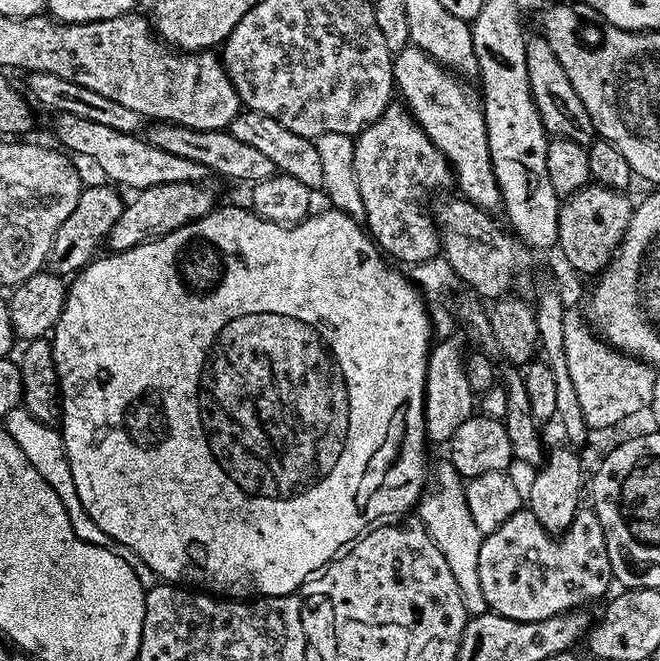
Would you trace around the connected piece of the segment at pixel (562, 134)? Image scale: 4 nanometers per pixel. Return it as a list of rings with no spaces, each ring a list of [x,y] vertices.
[[[536,34],[536,37],[528,40],[526,74],[530,78],[534,106],[542,118],[545,130],[553,137],[562,140],[585,146],[591,145],[596,131],[590,122],[590,114],[586,114],[586,106],[582,106],[582,98],[578,98],[578,94],[574,94],[574,86],[570,86],[570,78],[566,78],[566,70],[562,70],[562,62],[558,62],[554,50],[550,50],[543,35]]]

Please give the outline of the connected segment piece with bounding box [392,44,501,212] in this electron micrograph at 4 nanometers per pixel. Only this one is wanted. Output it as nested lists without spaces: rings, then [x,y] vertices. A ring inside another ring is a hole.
[[[410,44],[403,51],[397,53],[393,59],[392,75],[397,91],[402,94],[403,103],[408,108],[412,116],[420,124],[420,128],[430,138],[439,150],[449,160],[455,181],[460,184],[461,195],[478,205],[484,211],[492,212],[501,205],[500,188],[496,182],[496,176],[492,170],[492,158],[489,154],[488,131],[485,128],[483,107],[479,101],[474,100],[471,92],[462,84],[459,77],[447,72],[443,65],[436,60],[429,58],[428,55],[416,45]]]

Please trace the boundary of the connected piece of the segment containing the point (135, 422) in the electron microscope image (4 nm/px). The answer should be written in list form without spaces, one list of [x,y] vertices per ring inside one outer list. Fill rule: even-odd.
[[[217,207],[186,226],[165,236],[159,236],[157,240],[147,240],[144,244],[134,246],[125,252],[117,252],[113,256],[104,256],[101,260],[100,257],[93,259],[92,263],[75,273],[71,281],[73,284],[67,285],[64,309],[56,327],[50,333],[50,343],[56,367],[58,408],[62,413],[62,420],[64,416],[64,424],[62,423],[64,449],[70,474],[74,474],[74,490],[78,490],[78,498],[86,514],[94,518],[96,525],[106,534],[110,534],[110,538],[122,542],[122,546],[134,550],[134,554],[138,554],[138,558],[142,558],[142,562],[146,562],[146,566],[150,566],[150,570],[154,570],[154,574],[161,581],[177,586],[191,586],[196,590],[207,590],[212,594],[224,594],[227,593],[224,591],[227,590],[228,584],[240,584],[243,580],[249,580],[257,588],[260,596],[291,596],[299,593],[309,578],[331,564],[353,540],[360,539],[377,522],[385,518],[399,517],[396,515],[406,511],[407,508],[415,509],[420,497],[424,495],[426,481],[430,476],[429,445],[426,443],[424,430],[424,379],[428,369],[428,355],[434,344],[434,339],[432,340],[434,329],[432,316],[420,289],[405,273],[403,276],[400,272],[391,272],[388,269],[389,261],[382,255],[376,241],[361,225],[361,229],[356,225],[359,223],[353,217],[335,210],[320,213],[317,211],[309,215],[307,220],[301,220],[299,224],[285,226],[264,220],[247,207],[244,208]]]

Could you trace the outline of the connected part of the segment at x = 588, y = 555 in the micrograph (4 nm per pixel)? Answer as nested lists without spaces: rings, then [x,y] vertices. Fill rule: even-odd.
[[[531,510],[514,513],[502,526],[484,537],[478,554],[478,578],[491,611],[511,620],[538,622],[583,609],[587,600],[609,595],[608,587],[613,587],[614,577],[602,522],[598,522],[595,511],[586,512],[582,516],[584,540],[568,534],[559,544],[556,541],[559,539],[544,529]],[[583,544],[584,560],[580,557]]]

